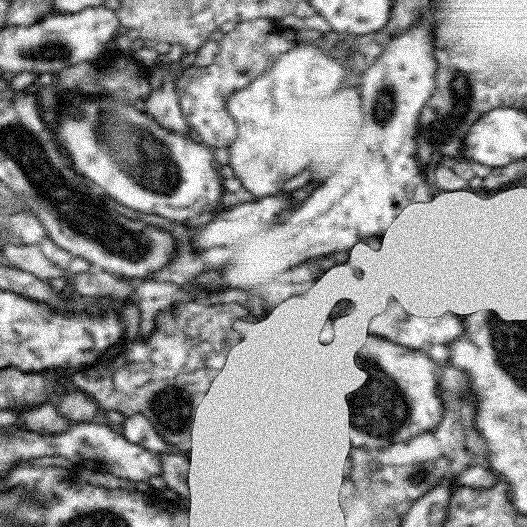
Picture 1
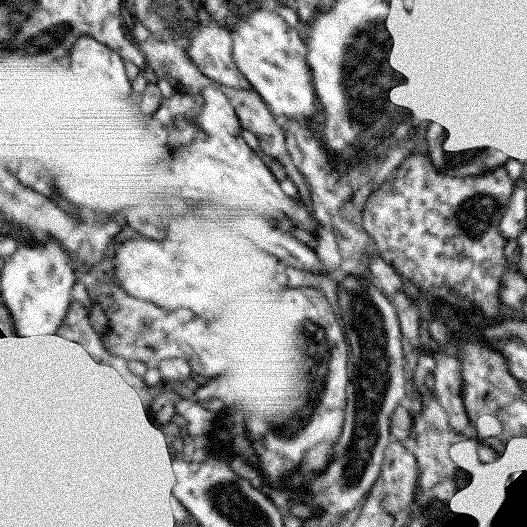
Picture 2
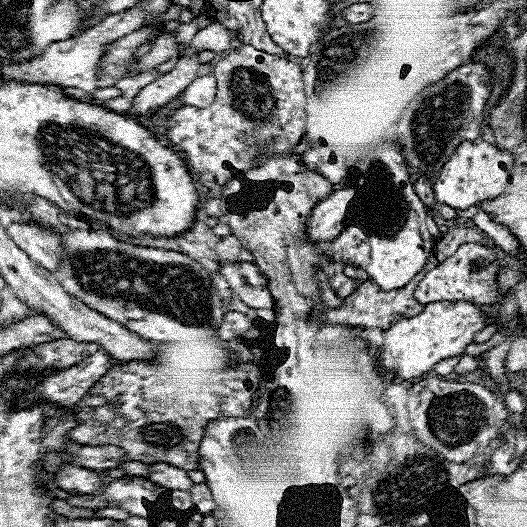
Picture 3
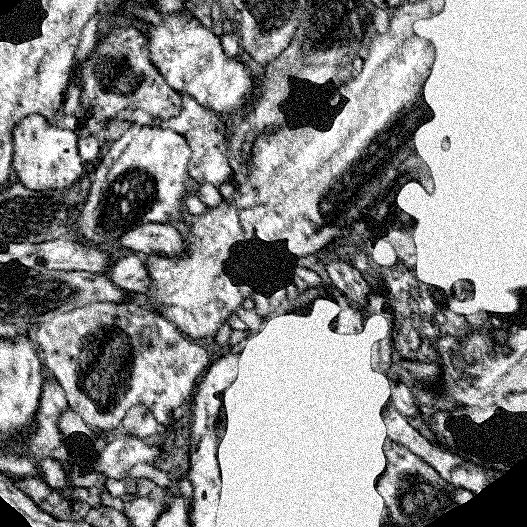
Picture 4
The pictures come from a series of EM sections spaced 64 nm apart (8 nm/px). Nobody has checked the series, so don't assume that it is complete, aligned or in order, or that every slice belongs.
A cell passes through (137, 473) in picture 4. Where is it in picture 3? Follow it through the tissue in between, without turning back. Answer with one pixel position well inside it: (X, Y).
(132, 84)

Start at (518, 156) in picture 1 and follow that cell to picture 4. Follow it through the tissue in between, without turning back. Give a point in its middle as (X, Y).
(43, 158)

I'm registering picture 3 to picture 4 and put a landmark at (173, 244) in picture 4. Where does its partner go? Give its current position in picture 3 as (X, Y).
(328, 222)

